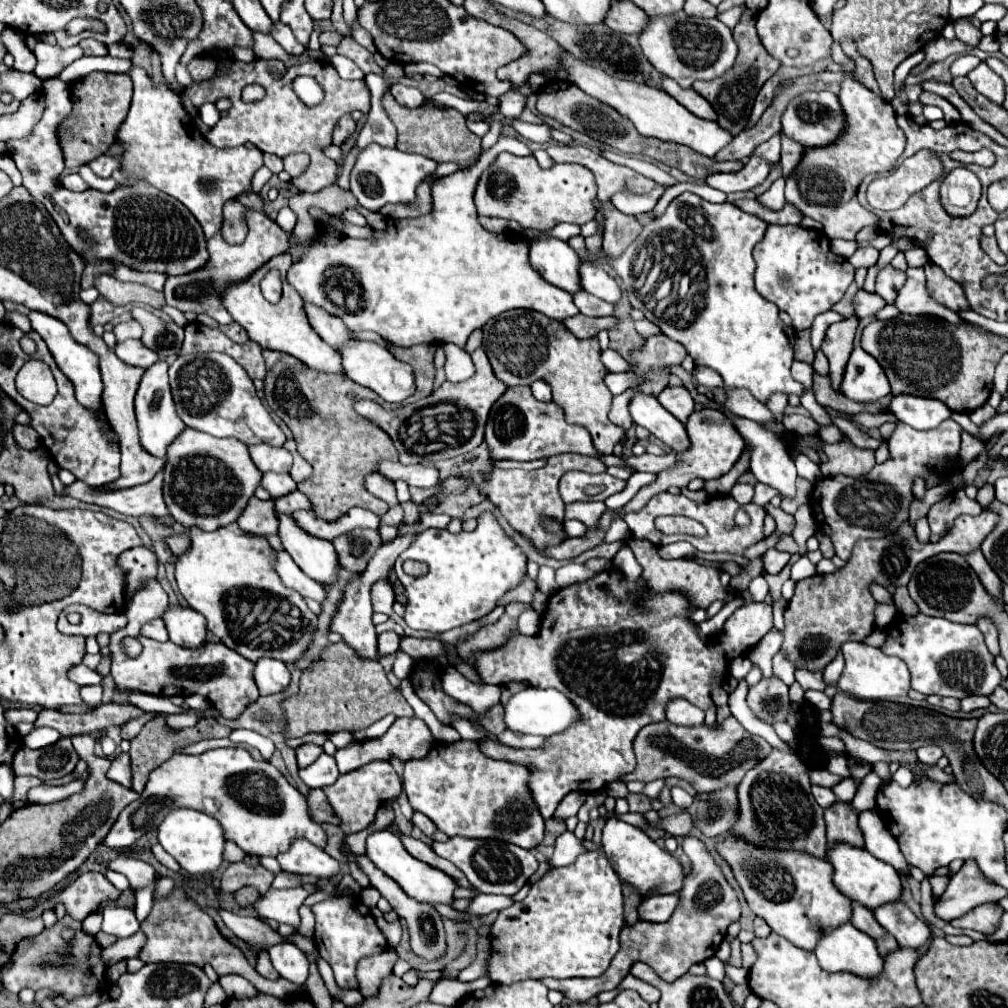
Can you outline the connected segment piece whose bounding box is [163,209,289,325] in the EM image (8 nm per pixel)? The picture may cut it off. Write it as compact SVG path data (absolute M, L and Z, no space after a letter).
M249 209L245 213L245 223L249 227L247 239L241 245L229 245L223 241L221 235L215 235L209 243L207 243L207 251L209 251L209 261L201 267L195 269L187 275L177 275L177 277L169 277L165 283L165 299L167 305L183 311L183 313L205 313L209 317L213 317L215 321L219 321L221 325L227 325L233 321L233 317L227 313L227 309L223 307L223 293L235 285L235 283L243 283L247 281L261 265L265 265L271 257L285 253L289 249L287 243L287 233L279 229L279 225L275 221L271 221L265 213L253 211Z

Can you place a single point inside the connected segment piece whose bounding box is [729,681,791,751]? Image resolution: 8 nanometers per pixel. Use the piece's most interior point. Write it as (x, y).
(737, 704)

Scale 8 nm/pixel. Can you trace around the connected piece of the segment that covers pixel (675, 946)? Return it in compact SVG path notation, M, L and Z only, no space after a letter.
M685 837L683 841L683 851L691 859L693 869L685 877L683 889L681 889L681 903L671 915L667 923L647 923L647 921L637 921L633 927L623 927L621 931L621 949L611 961L609 969L593 979L539 979L547 989L555 989L563 993L567 999L575 1003L587 1003L591 997L597 997L601 991L615 989L625 975L629 975L629 969L633 963L643 961L649 967L655 969L655 973L665 979L665 981L675 981L681 975L689 971L691 965L703 963L705 959L713 957L715 951L719 949L721 941L727 935L727 927L731 921L737 921L741 915L737 893L733 887L727 883L721 867L713 859L711 851L705 847L703 841L697 837Z

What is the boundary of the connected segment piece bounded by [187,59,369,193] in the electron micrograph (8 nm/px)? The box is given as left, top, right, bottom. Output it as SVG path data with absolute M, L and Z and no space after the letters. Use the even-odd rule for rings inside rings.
M255 59L253 63L237 61L229 75L213 75L209 81L189 87L187 93L191 93L191 101L195 103L195 107L199 107L203 101L217 101L221 97L231 99L231 109L229 109L227 117L223 117L219 121L219 125L215 125L205 135L205 139L211 145L239 147L245 143L253 143L257 149L275 153L281 159L285 159L287 155L293 155L293 153L307 153L311 157L309 165L303 169L303 173L297 179L291 181L301 193L317 193L317 191L337 183L339 165L337 165L337 161L323 155L323 149L333 143L333 128L341 115L347 115L353 109L359 109L363 113L369 111L369 89L365 85L365 81L341 79L339 73L327 61L323 61L323 63L311 61L311 63L303 63L303 65L295 65L295 67L285 67L283 61L277 61L277 59L271 59L271 61ZM271 71L281 71L283 77L275 79L271 75ZM299 75L313 77L325 89L325 99L317 107L307 109L297 99L297 95L291 91L291 81ZM249 83L263 85L267 89L267 95L257 103L243 103L241 89Z

